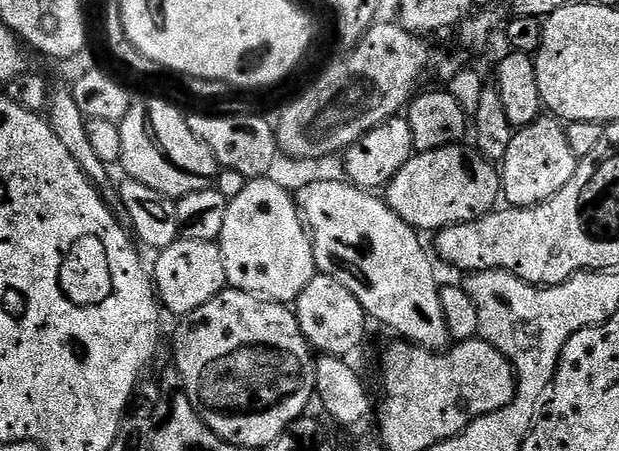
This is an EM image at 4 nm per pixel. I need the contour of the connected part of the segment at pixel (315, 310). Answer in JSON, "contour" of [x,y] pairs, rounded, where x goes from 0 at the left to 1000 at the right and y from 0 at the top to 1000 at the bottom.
{"contour":[[[507,610],[499,632],[493,632],[493,641],[486,641],[477,661],[473,687],[496,758],[511,780],[523,787],[567,792],[593,743],[596,701],[583,667],[577,667],[577,659],[570,659],[551,623],[538,623],[538,614],[530,610]]]}

